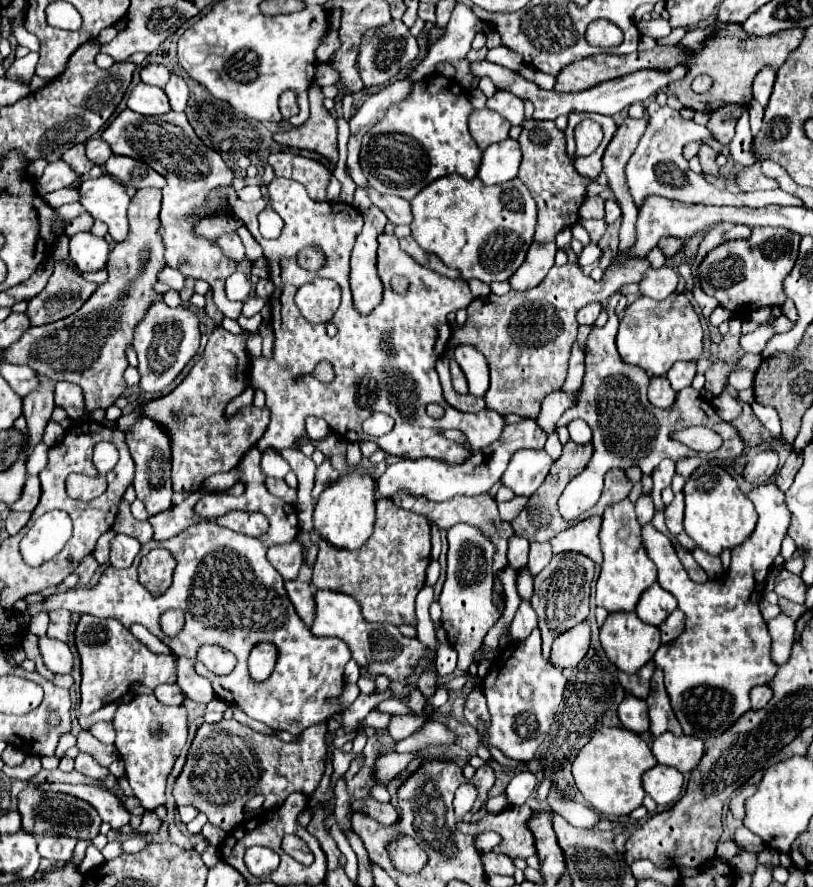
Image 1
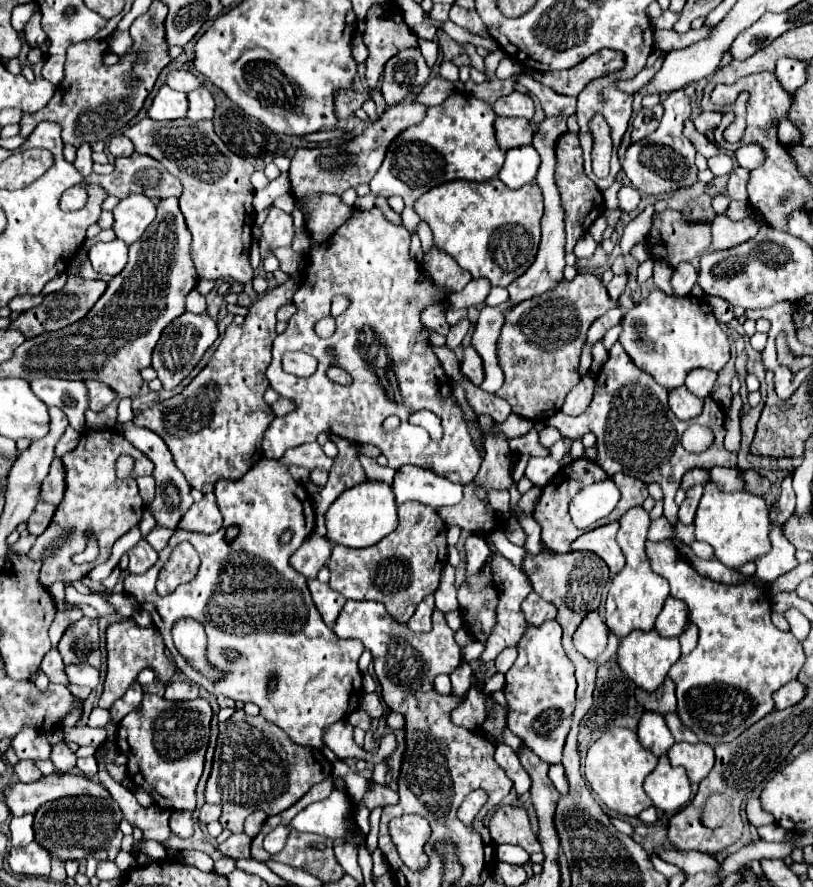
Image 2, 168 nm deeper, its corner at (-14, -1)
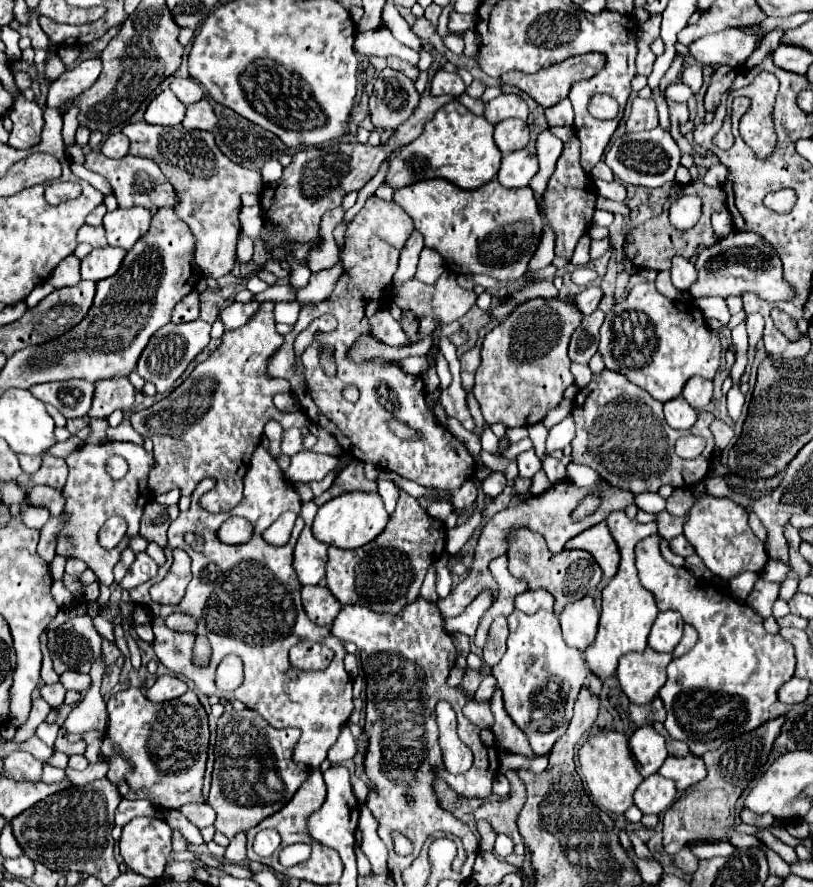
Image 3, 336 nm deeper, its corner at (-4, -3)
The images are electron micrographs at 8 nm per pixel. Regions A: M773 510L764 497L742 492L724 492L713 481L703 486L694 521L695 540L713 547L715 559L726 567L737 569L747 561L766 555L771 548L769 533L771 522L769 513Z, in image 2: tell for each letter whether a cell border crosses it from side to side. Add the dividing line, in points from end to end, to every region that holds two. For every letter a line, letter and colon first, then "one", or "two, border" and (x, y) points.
A: one

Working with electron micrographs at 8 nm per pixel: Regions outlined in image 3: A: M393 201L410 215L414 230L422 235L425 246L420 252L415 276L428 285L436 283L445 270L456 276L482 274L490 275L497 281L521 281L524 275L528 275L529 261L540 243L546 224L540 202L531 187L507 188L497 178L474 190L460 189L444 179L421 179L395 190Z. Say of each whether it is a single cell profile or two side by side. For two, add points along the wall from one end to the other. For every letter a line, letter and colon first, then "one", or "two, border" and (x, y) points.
A: two, border (424, 246), (433, 249), (441, 257), (445, 269)

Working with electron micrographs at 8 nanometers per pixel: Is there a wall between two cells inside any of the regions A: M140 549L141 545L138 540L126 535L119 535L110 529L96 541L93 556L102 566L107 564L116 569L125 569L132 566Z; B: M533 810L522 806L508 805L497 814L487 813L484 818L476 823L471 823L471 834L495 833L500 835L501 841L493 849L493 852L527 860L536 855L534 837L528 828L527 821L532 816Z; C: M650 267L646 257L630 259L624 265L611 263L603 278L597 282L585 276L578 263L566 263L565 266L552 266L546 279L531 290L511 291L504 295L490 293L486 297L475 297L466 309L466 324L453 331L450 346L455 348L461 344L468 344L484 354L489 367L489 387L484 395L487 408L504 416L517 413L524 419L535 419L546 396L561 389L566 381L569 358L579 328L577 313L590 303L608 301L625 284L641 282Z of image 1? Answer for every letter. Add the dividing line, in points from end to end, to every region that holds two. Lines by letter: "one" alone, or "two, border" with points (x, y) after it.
A: two, border (117, 535), (110, 541), (109, 564)
B: one
C: one

